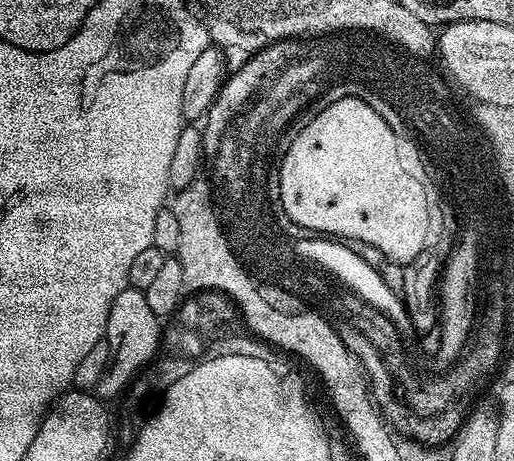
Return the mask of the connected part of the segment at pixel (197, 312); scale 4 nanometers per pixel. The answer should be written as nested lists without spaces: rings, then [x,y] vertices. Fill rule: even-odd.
[[[204,290],[188,295],[166,321],[161,332],[161,348],[171,360],[184,360],[191,366],[213,356],[241,354],[245,358],[268,359],[269,345],[252,336],[239,308],[223,292]]]

